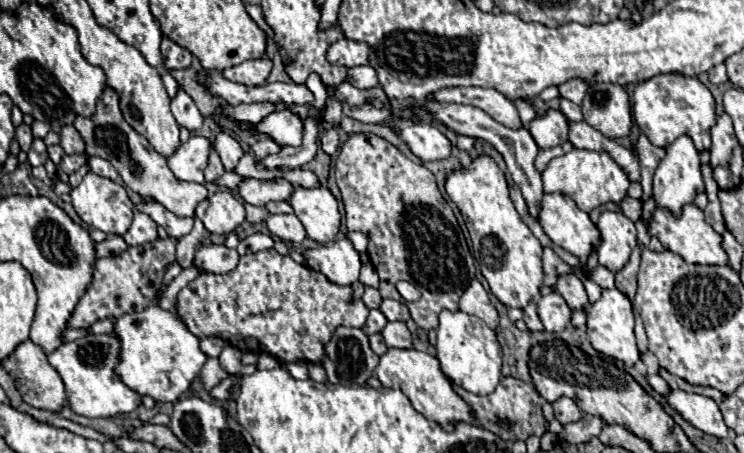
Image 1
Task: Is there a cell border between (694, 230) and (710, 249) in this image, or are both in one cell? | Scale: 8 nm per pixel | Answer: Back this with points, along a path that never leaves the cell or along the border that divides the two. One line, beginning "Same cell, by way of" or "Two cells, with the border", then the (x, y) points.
Same cell, by way of (699, 241)

